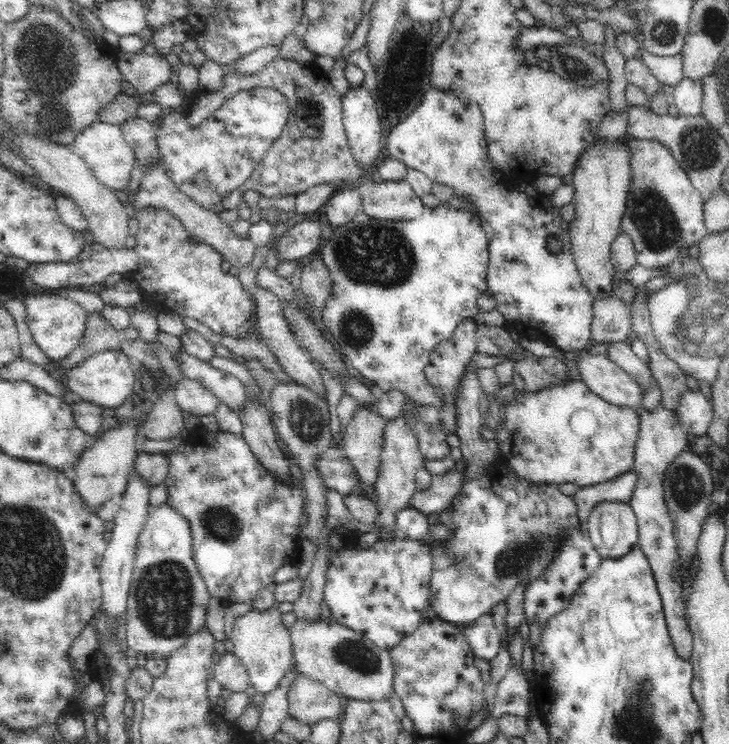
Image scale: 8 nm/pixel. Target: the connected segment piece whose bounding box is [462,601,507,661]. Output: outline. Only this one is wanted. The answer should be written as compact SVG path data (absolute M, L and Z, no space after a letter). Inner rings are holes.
M502 601L474 622L462 626L466 641L472 647L475 657L491 661L498 655L506 614L507 604Z

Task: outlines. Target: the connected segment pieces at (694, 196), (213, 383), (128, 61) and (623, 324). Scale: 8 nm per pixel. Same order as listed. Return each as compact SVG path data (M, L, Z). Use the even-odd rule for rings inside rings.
M628 134L620 141L629 152L631 176L620 232L632 239L637 264L642 268L652 270L669 265L682 250L699 245L708 234L703 221L705 200L664 143Z
M182 346L180 352L176 359L180 363L184 378L198 380L218 401L230 406L234 412L238 413L246 407L245 387L234 374L212 368L208 363L186 354Z
M118 48L114 58L123 80L130 82L142 97L156 87L168 83L172 76L168 59L158 55L144 51L132 54Z
M617 296L594 299L591 339L594 343L626 342L632 335L631 309Z

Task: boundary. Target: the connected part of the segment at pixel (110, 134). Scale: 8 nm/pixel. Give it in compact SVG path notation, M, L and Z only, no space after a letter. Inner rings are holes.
M98 120L74 137L74 144L70 146L70 149L87 164L92 174L104 186L114 191L127 188L137 158L130 145L126 143L120 125Z

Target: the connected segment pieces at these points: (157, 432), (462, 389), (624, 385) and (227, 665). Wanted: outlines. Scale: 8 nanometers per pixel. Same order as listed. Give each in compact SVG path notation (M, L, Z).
M173 390L160 394L154 406L147 412L142 426L146 438L150 440L168 440L180 436L185 428L182 412L176 405Z
M477 354L473 357L472 363L469 363L469 368L466 369L466 374L458 386L458 394L456 394L456 417L458 417L458 422L456 422L456 432L458 438L460 439L460 450L462 452L461 461L463 464L464 471L464 481L469 482L470 480L475 480L478 478L478 474L484 472L484 468L489 464L492 464L494 460L498 460L498 454L495 451L498 449L498 441L494 438L484 439L480 435L480 430L483 428L483 418L479 411L479 402L481 393L481 386L479 383L479 378L477 377L478 369L482 368L493 368L498 364L505 361L513 361L513 356L502 354L502 356L485 356Z
M584 353L576 362L581 380L591 392L617 406L641 408L645 391L632 377L610 361L605 354Z
M226 652L213 666L213 677L224 689L230 692L242 692L249 686L249 678L245 668L233 652Z

